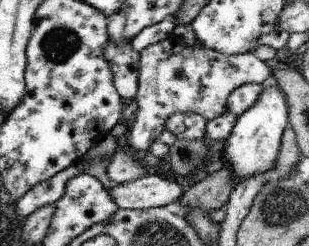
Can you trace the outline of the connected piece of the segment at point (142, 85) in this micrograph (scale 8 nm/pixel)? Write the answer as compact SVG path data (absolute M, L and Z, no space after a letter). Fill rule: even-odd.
M173 40L152 44L140 52L139 86L136 94L138 109L129 132L129 147L148 161L147 150L165 130L166 120L177 113L197 113L206 121L221 116L226 111L229 95L245 83L265 83L273 77L273 70L254 52L215 58L183 58L173 56Z

